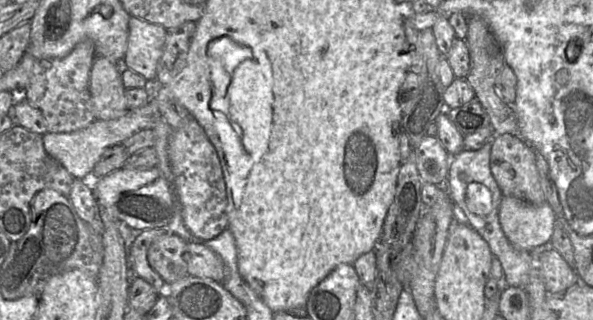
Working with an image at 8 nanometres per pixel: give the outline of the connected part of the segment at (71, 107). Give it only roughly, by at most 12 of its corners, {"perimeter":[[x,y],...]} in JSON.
{"perimeter":[[84,39],[41,61],[23,97],[47,133],[97,120],[89,82],[95,57]]}

